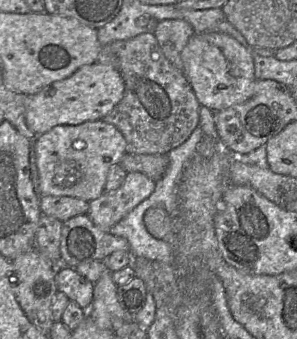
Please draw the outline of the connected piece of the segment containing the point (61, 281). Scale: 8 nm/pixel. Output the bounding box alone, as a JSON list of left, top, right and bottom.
[55,267,94,310]

